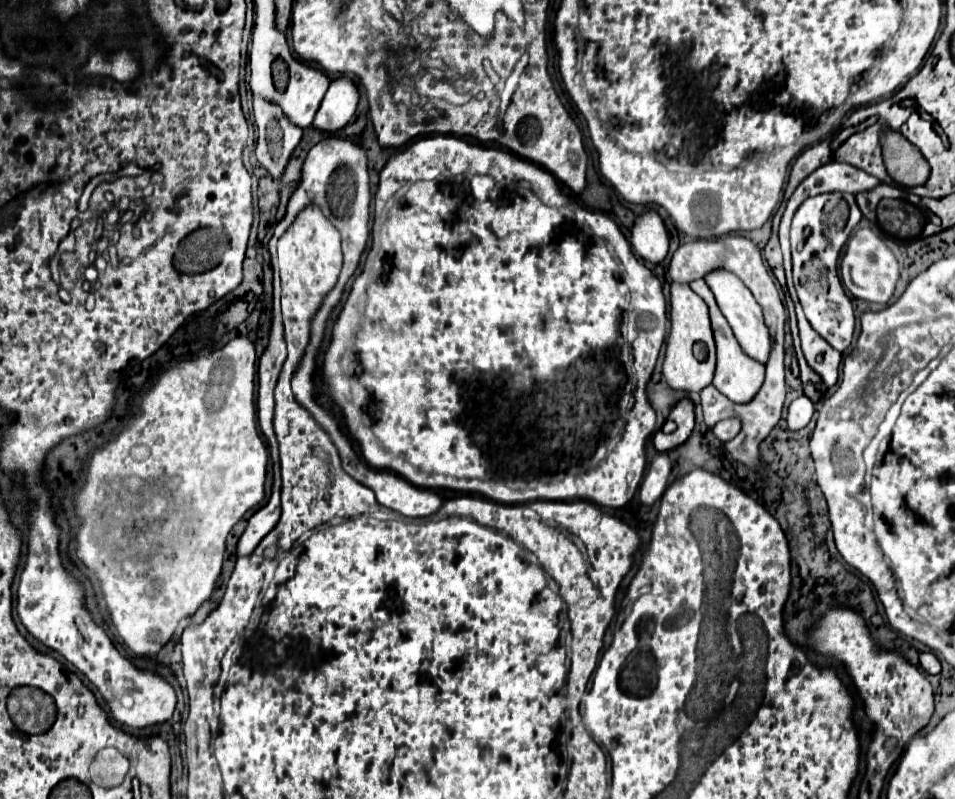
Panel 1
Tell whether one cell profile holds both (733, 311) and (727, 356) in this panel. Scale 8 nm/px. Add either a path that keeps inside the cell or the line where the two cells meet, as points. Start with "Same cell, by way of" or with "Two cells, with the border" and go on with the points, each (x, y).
Two cells, with the border (705, 280), (712, 293), (714, 293), (718, 307), (722, 315), (728, 320), (742, 351), (748, 357), (759, 361), (765, 366)

